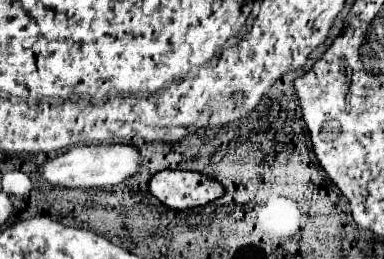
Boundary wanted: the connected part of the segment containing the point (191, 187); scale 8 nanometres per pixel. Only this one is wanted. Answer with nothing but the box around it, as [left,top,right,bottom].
[149,170,223,210]

